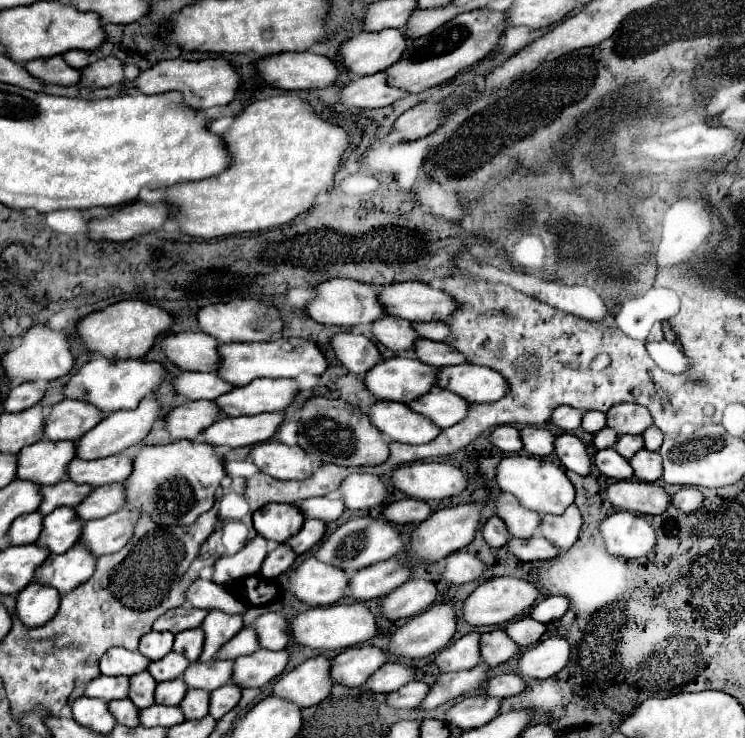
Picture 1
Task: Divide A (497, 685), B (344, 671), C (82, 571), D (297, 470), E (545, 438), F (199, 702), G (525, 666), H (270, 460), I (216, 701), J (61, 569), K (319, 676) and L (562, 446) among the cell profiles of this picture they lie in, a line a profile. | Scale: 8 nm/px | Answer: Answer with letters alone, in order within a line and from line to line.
A
B
C J
D H
E
F
G
I
K
L

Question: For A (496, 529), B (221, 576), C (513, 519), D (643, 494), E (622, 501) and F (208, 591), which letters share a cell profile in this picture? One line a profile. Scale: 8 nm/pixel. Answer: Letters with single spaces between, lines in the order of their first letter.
A
B
C
D E
F

